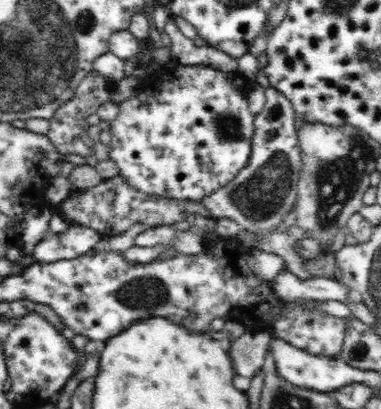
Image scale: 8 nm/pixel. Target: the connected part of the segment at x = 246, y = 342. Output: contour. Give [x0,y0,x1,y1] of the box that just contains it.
[227,330,271,379]

